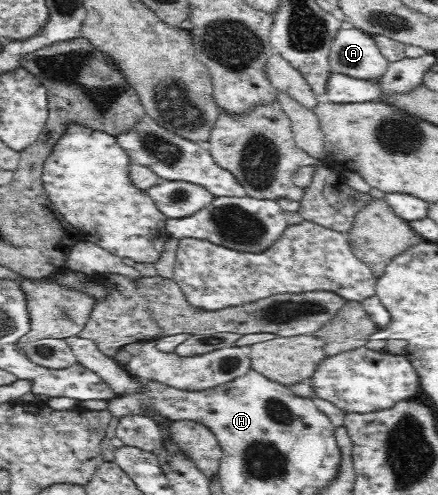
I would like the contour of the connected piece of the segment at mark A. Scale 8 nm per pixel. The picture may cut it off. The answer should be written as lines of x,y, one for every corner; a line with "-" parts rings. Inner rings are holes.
354,27
336,33
329,54
331,72
369,80
381,76
389,64
371,35

